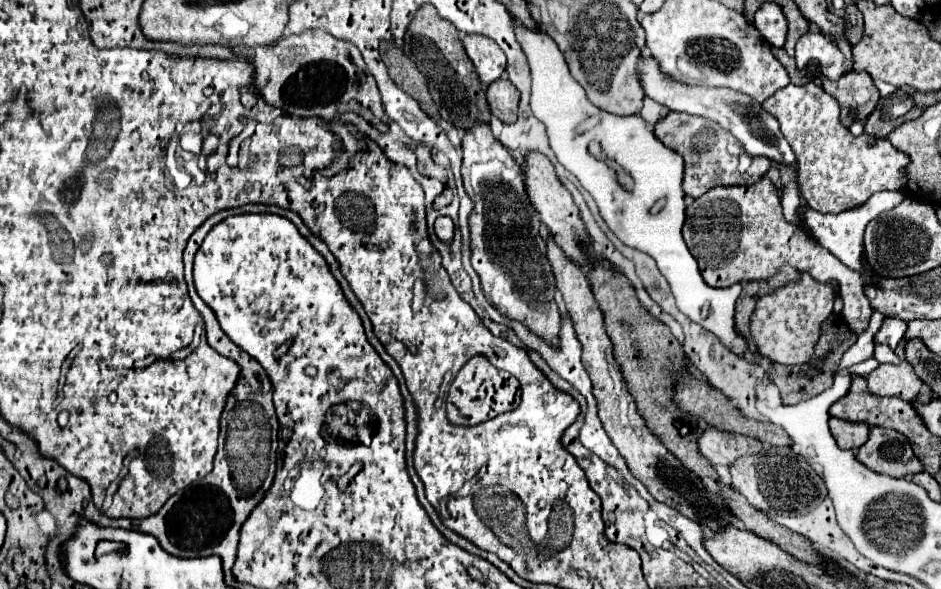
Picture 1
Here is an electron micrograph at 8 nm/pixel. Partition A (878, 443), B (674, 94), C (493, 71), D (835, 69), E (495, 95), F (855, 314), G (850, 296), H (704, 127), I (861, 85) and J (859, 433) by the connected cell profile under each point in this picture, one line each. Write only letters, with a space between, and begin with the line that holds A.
A
B
C
D
E
F G
H
I
J

